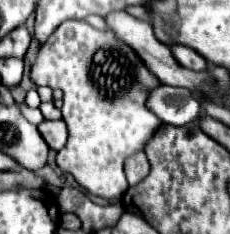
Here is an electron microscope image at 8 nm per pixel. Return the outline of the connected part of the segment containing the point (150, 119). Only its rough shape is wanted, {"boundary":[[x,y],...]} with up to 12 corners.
{"boundary":[[63,22],[29,78],[63,90],[57,166],[113,200],[161,86],[111,30]]}

